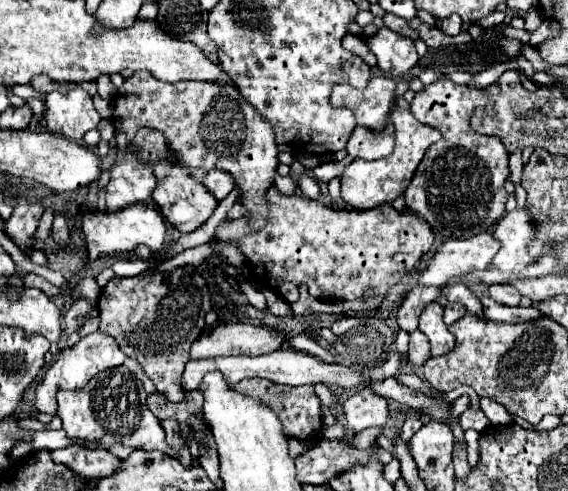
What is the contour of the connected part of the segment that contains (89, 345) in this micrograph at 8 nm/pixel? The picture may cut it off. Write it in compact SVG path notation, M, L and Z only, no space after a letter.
M92 332L88 336L84 336L78 344L66 348L56 362L46 370L44 378L40 378L38 386L36 386L36 398L34 398L34 408L38 412L46 412L46 414L56 414L56 392L58 390L80 390L82 386L86 386L88 380L102 372L122 364L126 360L126 354L122 354L122 350L118 348L118 344L114 342L114 338L110 338L104 332Z

